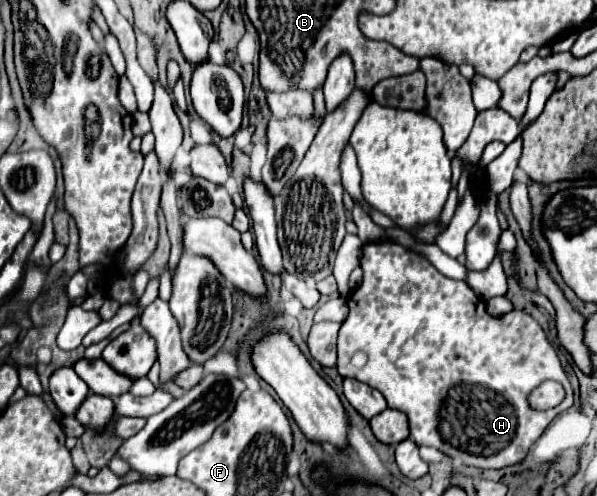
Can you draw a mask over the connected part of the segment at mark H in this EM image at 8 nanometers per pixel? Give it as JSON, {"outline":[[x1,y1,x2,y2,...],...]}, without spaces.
{"outline":[[383,240,383,242,371,242,363,246,363,258,361,258,361,268,363,268,363,282,357,290,351,292,349,296,349,314,347,318,341,322,341,330,339,330,339,338,337,338,337,370,343,378,353,378,359,380,375,390,379,390,387,404,395,410,401,410,407,414,409,418,409,436,415,440,415,444,419,446,433,446,437,450,441,450,443,454,467,464,467,466,475,466,475,468,503,468,503,466,511,466,517,464,525,458,527,450,531,448,531,444,543,434,543,430,549,426,549,422,557,416,559,410,551,408,551,410,535,410,529,404,529,394,543,384,545,380,555,380,561,382,563,388,567,390,567,408,573,404,573,390,569,386,569,380,561,368,557,350,551,346,551,342,547,340,543,328,525,312,521,310,511,310,503,316,491,316,485,310,485,302,483,298,479,298,463,280,453,280,443,276,427,258,423,258,421,254,415,254,395,242]]}

